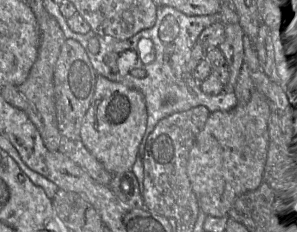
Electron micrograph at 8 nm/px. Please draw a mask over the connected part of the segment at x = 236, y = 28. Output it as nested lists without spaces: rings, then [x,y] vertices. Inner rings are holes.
[[[238,22],[225,24],[224,40],[218,46],[223,52],[229,67],[229,80],[224,87],[224,91],[234,90],[239,70],[244,62],[243,35],[244,32]]]

